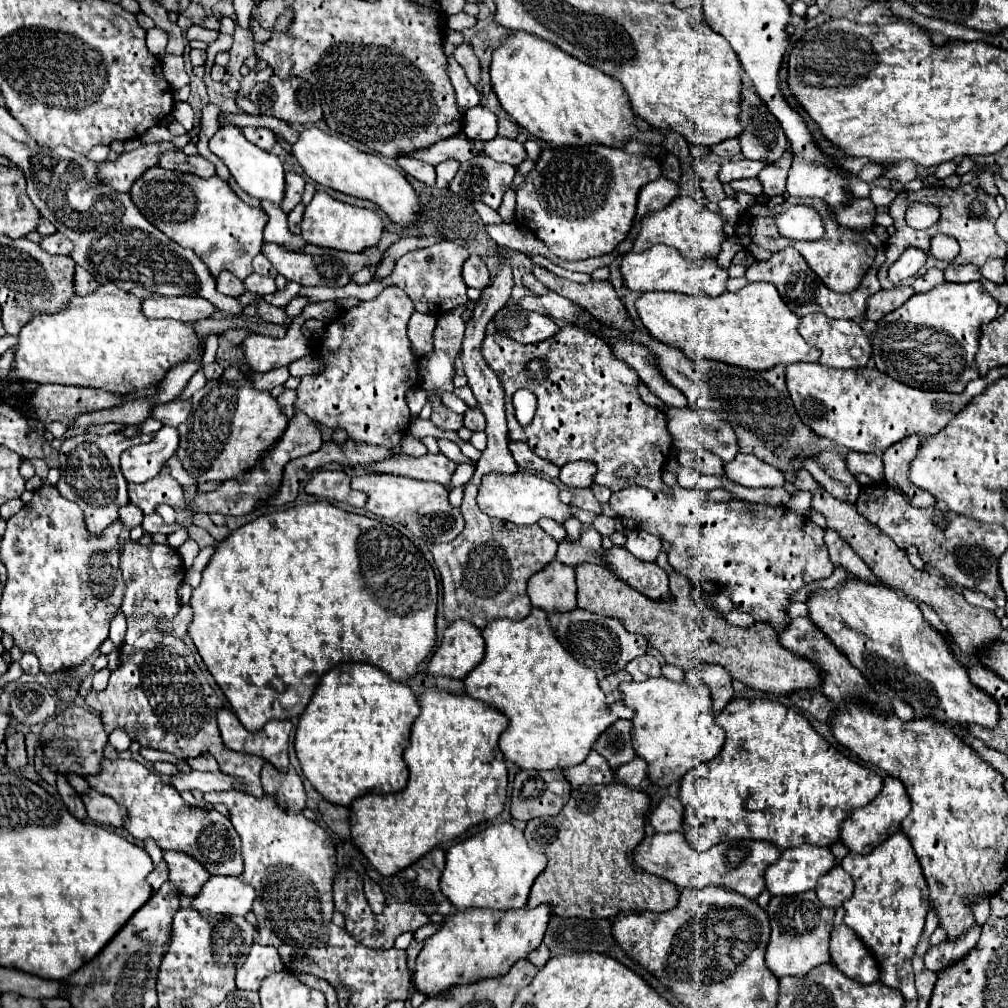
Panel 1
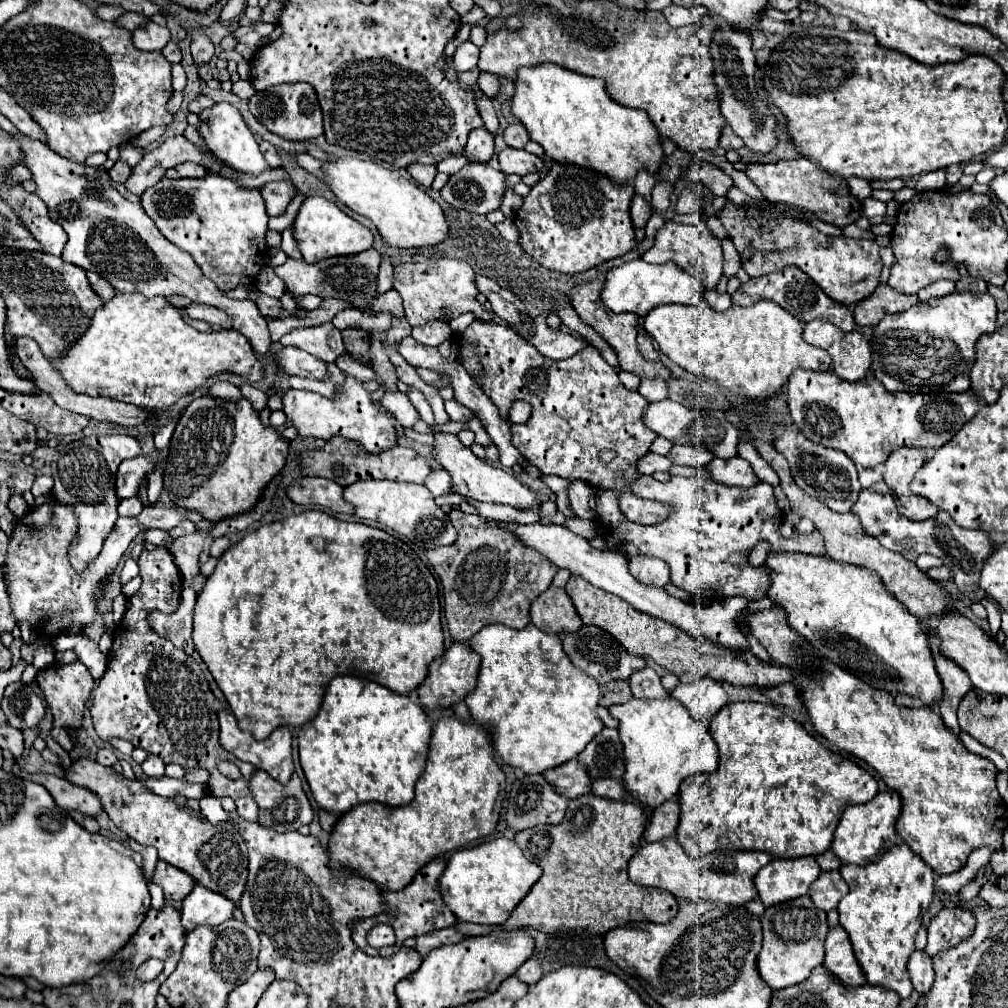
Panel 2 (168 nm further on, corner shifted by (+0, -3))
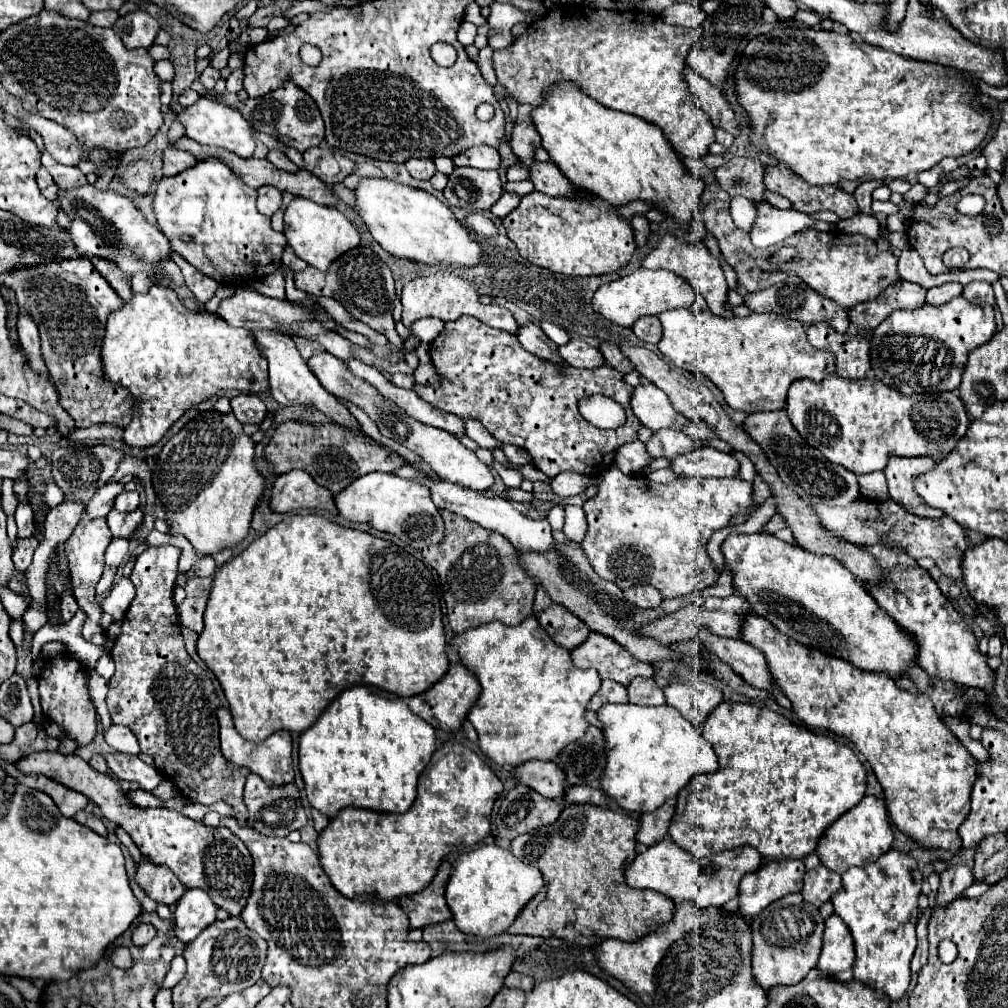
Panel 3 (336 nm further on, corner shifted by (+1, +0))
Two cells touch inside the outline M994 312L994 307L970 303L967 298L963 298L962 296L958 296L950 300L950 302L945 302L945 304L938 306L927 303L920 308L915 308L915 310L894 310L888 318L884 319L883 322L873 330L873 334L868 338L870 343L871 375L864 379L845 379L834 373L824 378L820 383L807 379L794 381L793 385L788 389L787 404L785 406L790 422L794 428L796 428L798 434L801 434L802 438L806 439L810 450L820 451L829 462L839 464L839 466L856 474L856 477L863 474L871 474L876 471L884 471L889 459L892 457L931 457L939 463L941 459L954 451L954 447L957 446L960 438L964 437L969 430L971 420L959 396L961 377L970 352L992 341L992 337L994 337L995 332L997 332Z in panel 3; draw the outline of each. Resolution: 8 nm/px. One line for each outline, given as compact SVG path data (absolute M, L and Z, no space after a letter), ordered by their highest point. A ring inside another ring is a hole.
M962 296L938 306L927 303L915 310L894 310L868 338L871 375L905 396L930 392L943 393L959 389L970 352L992 341L992 337L997 332L994 312L994 307L970 303Z
M834 373L820 383L807 379L794 381L788 389L785 409L790 422L798 434L806 439L810 450L820 451L829 462L839 464L856 474L856 477L884 471L892 457L931 457L939 463L954 451L971 424L959 396L959 389L905 396L872 375L864 379L845 379Z

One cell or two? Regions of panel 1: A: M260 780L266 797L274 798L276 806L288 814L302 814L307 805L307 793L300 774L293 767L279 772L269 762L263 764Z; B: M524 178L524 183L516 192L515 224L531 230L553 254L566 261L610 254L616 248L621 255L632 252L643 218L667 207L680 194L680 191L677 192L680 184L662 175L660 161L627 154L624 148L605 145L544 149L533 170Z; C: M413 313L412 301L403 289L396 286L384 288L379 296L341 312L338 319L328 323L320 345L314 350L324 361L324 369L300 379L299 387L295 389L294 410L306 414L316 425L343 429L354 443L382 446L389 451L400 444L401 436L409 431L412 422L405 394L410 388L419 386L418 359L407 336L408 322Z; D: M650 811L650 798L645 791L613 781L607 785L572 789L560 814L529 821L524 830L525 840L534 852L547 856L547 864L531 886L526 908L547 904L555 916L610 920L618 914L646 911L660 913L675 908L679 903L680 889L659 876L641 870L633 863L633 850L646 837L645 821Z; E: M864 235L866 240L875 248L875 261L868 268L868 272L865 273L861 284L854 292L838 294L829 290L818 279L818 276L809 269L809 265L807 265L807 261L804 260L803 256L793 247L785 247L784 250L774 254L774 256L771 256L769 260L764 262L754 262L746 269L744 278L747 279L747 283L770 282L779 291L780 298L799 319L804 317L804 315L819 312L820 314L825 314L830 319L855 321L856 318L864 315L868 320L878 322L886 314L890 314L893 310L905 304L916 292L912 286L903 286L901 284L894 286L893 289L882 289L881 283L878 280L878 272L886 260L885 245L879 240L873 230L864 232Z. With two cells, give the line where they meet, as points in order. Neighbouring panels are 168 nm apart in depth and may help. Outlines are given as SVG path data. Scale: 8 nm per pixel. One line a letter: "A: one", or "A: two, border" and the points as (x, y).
A: one
B: two, border (662, 175), (648, 182), (638, 192), (633, 225), (625, 239), (616, 247)
C: one
D: one
E: two, border (882, 289), (873, 293), (866, 300), (864, 314)

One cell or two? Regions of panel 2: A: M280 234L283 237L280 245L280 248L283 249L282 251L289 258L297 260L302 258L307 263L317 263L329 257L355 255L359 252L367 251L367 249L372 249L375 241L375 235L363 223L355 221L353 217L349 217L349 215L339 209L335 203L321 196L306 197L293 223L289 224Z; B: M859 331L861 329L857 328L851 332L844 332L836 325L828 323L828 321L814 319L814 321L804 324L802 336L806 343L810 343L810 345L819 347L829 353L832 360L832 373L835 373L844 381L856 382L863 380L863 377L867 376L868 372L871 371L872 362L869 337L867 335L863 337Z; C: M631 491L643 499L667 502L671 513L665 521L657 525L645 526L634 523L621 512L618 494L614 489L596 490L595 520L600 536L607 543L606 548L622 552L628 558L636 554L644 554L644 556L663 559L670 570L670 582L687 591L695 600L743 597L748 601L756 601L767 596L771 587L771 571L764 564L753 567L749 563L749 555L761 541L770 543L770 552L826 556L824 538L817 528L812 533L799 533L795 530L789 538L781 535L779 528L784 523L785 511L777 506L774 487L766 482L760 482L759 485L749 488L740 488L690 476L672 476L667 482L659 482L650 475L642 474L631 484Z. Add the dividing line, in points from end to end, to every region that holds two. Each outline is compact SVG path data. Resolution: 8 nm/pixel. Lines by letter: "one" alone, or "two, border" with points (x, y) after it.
A: two, border (292, 224), (292, 233), (302, 257)
B: one
C: one

